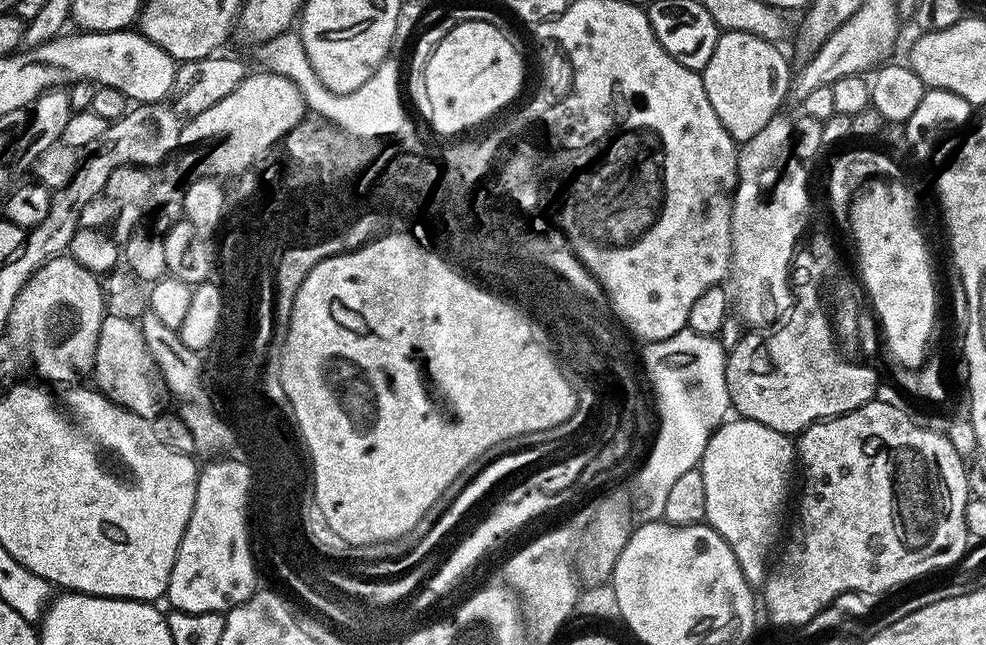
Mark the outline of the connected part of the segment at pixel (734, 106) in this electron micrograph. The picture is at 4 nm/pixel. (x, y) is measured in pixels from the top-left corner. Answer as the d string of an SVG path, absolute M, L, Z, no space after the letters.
M721 31L710 60L704 67L702 75L706 95L714 108L714 113L721 120L722 126L726 126L726 130L732 135L737 145L744 145L754 138L771 118L781 111L780 99L783 101L788 95L790 83L788 60L776 47L775 43L758 38L754 34Z

